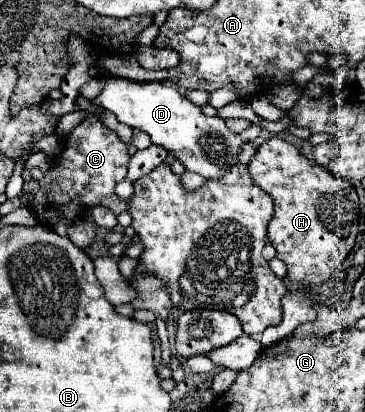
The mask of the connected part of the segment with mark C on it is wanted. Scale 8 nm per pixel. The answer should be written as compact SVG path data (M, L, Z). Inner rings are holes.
M87 115L87 119L65 139L61 159L41 181L25 181L21 197L27 199L27 207L41 221L41 225L69 237L77 247L83 249L89 247L97 237L97 225L89 217L89 207L103 205L115 215L127 211L127 201L115 197L115 183L125 179L127 163L127 145L99 119Z

